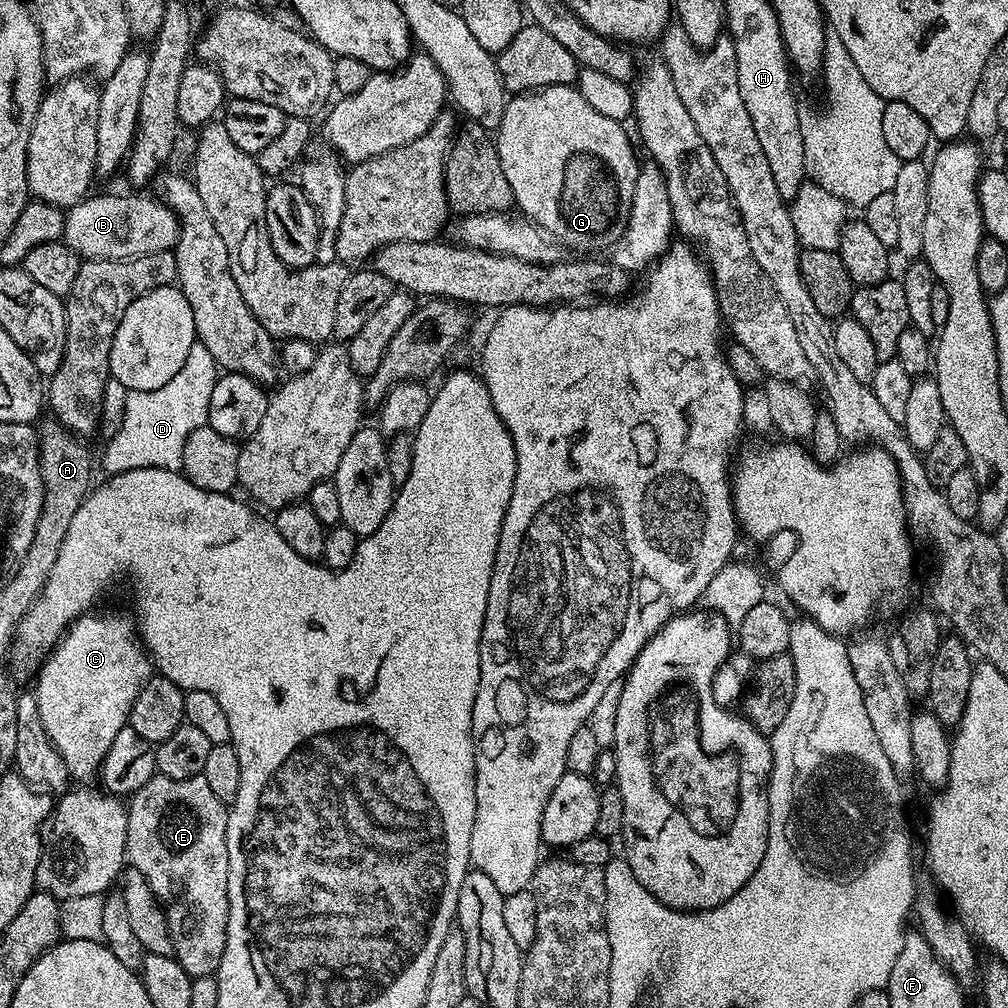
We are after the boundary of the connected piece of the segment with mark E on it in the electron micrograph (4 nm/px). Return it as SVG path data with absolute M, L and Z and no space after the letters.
M155 775L127 801L128 833L126 860L146 878L150 890L159 898L174 942L172 955L193 978L215 976L226 950L228 937L228 855L226 854L226 826L228 808L206 786L203 776L175 780Z

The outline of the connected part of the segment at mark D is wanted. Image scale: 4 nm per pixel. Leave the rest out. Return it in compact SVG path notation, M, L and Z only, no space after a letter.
M199 342L190 346L186 366L158 390L128 392L124 400L124 421L104 448L105 473L115 474L126 470L161 468L171 472L182 469L182 450L186 438L194 430L205 427L210 410L210 394L218 379L218 367L206 346Z

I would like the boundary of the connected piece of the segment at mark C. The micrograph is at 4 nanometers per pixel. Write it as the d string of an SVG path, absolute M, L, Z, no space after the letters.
M96 611L68 625L67 632L41 663L34 685L38 718L42 718L50 742L62 754L62 762L66 762L76 782L92 782L99 777L106 750L118 738L118 730L128 727L134 698L154 674L135 619L120 612Z

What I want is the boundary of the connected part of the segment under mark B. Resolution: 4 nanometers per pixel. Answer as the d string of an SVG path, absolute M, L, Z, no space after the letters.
M94 196L80 200L64 214L63 241L84 260L132 260L136 256L170 252L176 247L181 231L180 222L173 209L148 196Z

